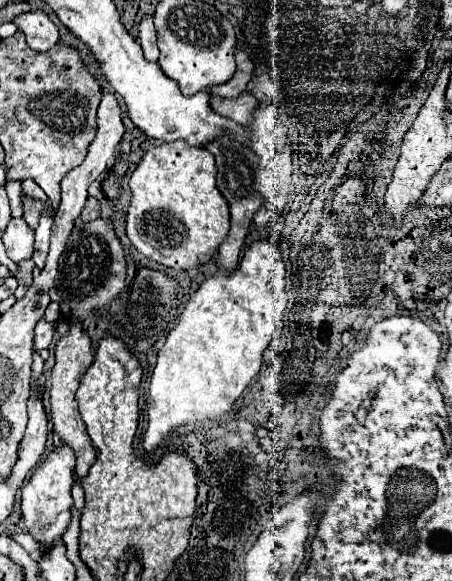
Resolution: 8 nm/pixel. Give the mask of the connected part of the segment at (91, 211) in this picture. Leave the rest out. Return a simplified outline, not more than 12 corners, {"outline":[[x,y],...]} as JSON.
{"outline":[[88,198],[80,218],[90,222],[90,218],[100,216],[100,204],[96,198]]}

